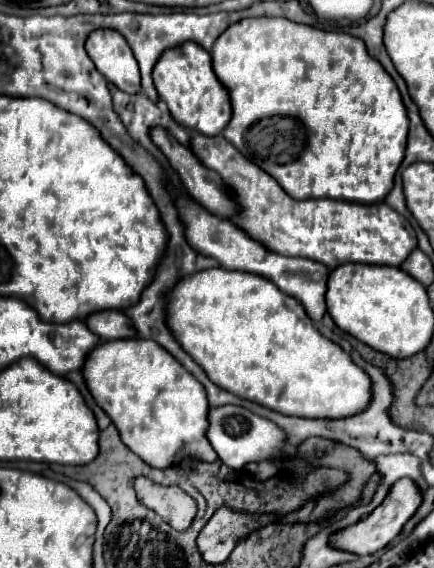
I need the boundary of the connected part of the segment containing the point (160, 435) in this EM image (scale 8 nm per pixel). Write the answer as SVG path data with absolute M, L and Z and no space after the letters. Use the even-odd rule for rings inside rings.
M100 341L90 353L82 375L96 403L116 425L124 445L154 469L178 465L178 453L208 463L218 459L206 437L210 405L204 387L156 341Z

